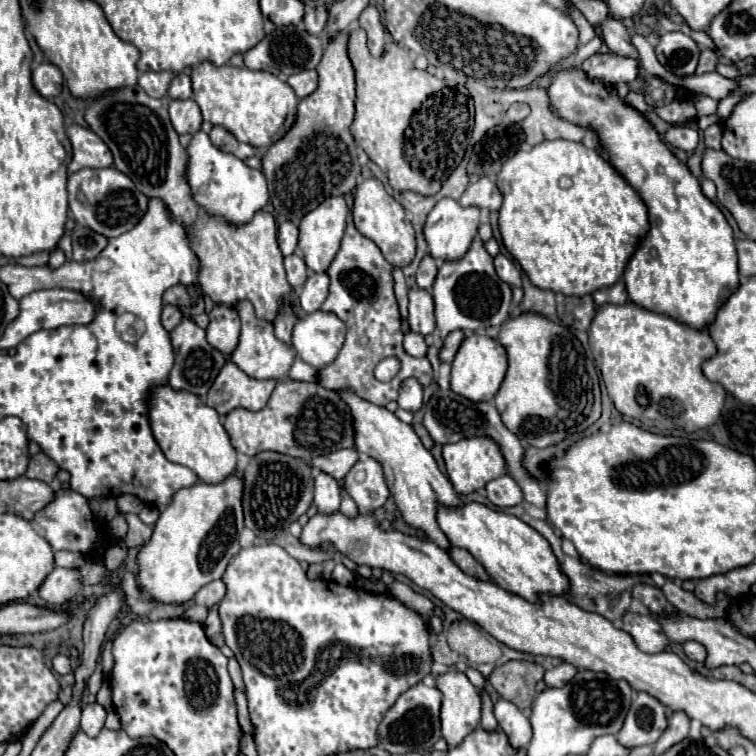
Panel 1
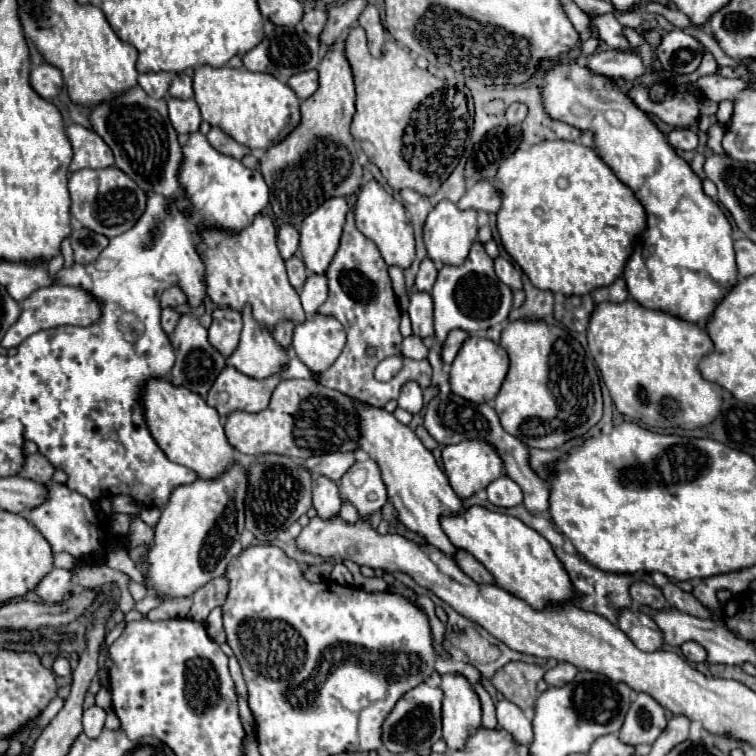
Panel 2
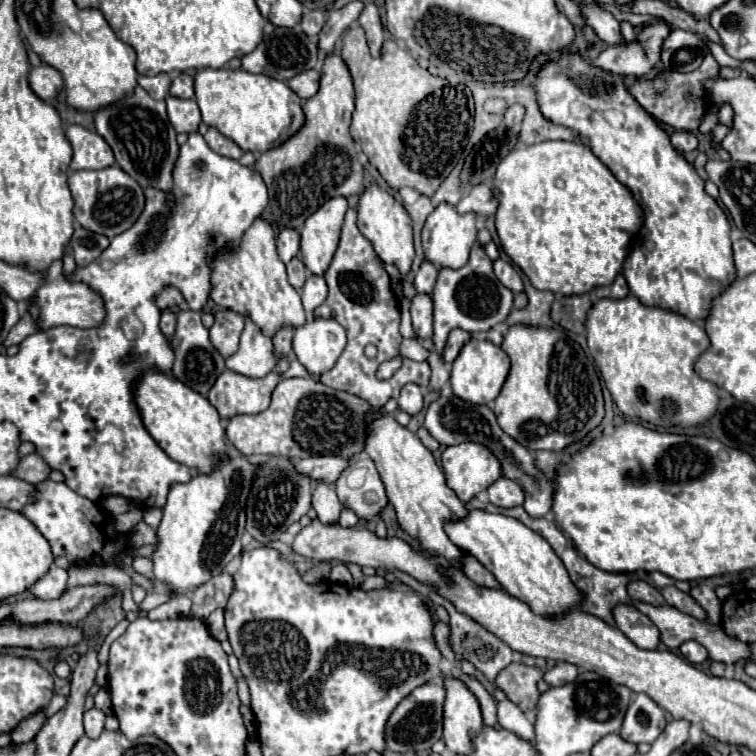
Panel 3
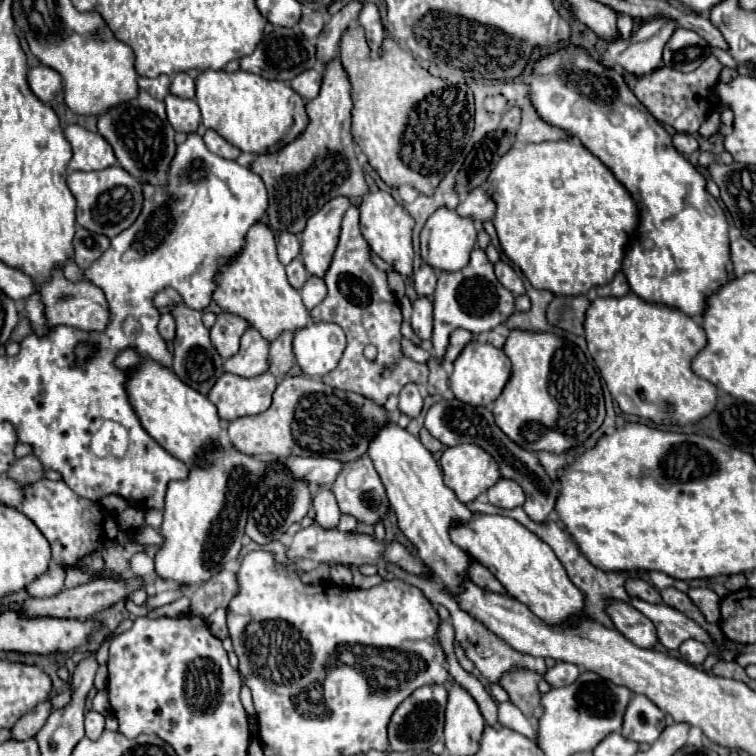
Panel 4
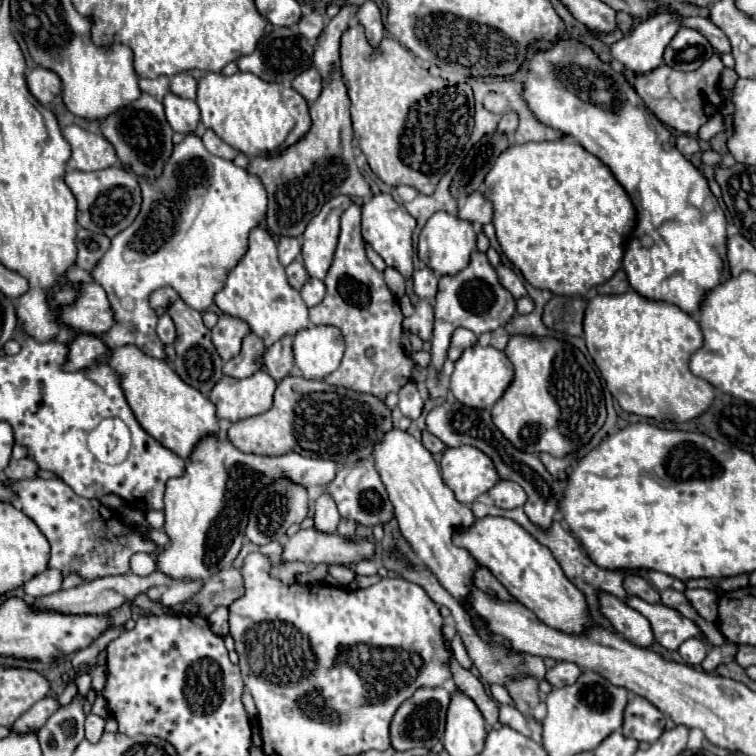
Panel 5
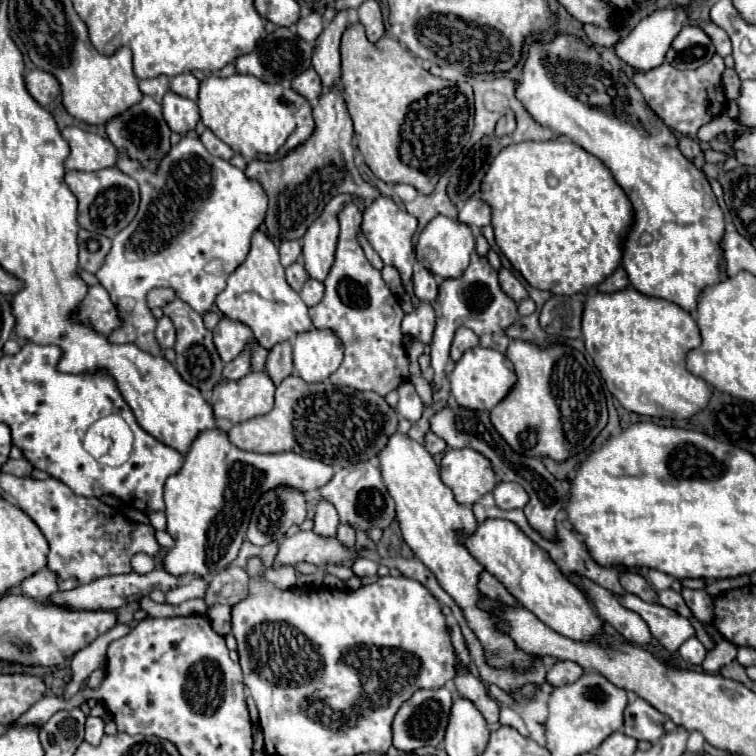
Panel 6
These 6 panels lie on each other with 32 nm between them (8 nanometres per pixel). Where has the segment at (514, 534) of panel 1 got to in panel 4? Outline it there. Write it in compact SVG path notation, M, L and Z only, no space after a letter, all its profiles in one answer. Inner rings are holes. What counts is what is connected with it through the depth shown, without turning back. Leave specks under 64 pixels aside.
M474 514L468 524L450 528L450 538L476 562L484 564L500 580L510 596L516 596L516 600L528 604L528 608L532 608L540 620L548 620L548 624L560 624L564 616L572 616L572 612L584 612L584 596L580 596L580 590L568 580L550 546L538 540L516 520L506 516Z

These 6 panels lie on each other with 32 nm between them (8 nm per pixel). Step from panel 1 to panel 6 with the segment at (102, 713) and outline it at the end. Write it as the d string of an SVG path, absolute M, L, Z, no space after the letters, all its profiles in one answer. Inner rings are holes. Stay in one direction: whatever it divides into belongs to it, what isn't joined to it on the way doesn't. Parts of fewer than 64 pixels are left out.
M88 716L86 718L86 742L96 746L96 744L100 744L102 736L104 736L104 722L102 722L102 718Z

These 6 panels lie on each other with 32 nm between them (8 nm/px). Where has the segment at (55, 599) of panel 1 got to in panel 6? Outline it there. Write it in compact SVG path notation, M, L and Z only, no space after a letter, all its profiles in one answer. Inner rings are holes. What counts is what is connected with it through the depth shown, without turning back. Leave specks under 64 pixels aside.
M44 568L44 570L32 574L30 578L22 580L22 582L20 582L20 590L22 590L24 594L32 596L32 598L40 598L40 600L42 600L42 598L52 596L52 594L58 590L58 584L56 584L56 580L54 580L54 574L52 574L48 568Z

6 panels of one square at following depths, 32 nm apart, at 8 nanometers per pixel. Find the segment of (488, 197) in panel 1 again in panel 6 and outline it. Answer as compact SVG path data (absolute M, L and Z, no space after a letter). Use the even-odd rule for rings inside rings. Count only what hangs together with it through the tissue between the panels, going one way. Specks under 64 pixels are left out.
M472 196L460 206L458 220L462 224L468 224L470 228L484 228L490 224L490 206Z

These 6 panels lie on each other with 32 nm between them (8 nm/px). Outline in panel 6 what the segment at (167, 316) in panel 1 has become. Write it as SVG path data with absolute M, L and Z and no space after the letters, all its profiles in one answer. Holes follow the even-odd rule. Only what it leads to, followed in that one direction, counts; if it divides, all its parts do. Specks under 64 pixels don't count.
M162 316L162 318L158 320L158 326L156 326L156 340L158 340L158 344L160 344L162 350L174 348L176 330L174 330L174 324L170 322L170 318Z

